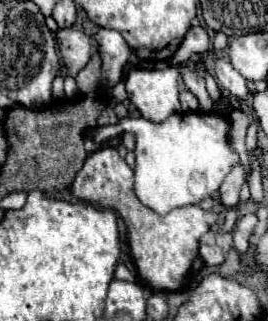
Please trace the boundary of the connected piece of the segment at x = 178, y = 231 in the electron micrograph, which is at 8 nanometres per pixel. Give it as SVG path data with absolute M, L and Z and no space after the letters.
M104 147L86 157L82 169L76 173L76 179L72 181L72 195L82 201L118 211L128 227L130 251L140 277L154 289L176 291L198 255L198 239L216 223L218 217L216 213L204 211L198 205L180 207L162 217L152 209L146 209L146 205L142 205L138 197L134 197L132 181L134 171L126 165L118 151L114 147Z

